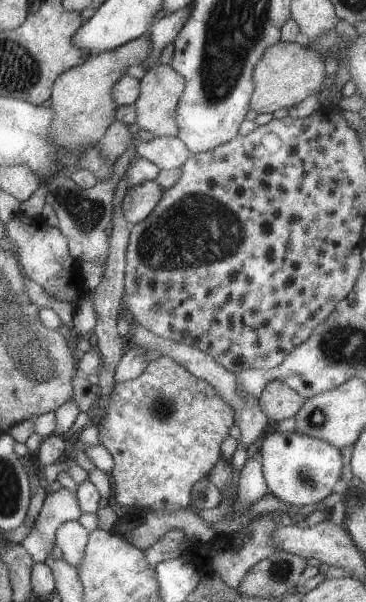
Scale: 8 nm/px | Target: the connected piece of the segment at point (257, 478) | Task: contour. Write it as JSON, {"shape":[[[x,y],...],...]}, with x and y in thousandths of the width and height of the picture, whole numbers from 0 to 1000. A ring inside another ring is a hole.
{"shape":[[[705,756],[675,762],[656,782],[648,832],[637,837],[637,849],[658,852],[686,842],[710,827],[730,821],[732,806],[716,779],[716,764]]]}

